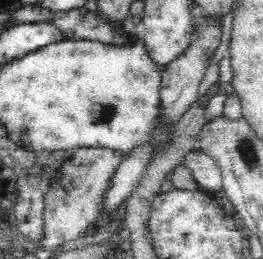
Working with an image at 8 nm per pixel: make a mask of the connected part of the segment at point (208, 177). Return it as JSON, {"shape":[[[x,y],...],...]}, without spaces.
{"shape":[[[200,148],[190,151],[182,159],[182,165],[188,167],[194,175],[195,181],[206,193],[222,193],[223,178],[215,161]]]}

